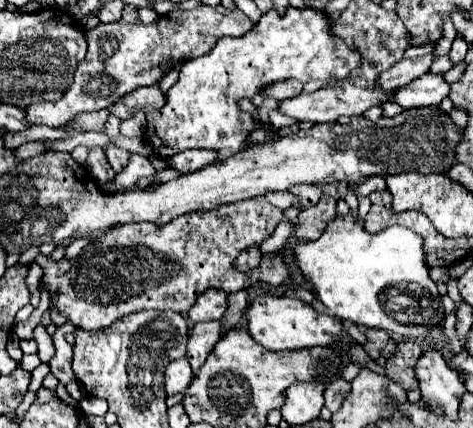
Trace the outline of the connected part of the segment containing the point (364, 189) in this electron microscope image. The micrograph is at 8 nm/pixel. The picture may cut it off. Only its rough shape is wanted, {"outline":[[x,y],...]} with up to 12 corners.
{"outline":[[381,175],[365,177],[347,195],[350,209],[357,209],[357,197],[387,187]]}

